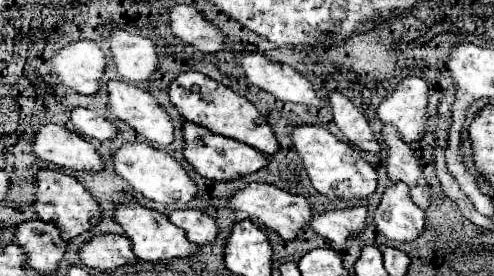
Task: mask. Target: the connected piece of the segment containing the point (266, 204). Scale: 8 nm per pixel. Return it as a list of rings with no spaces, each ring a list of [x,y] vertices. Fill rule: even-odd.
[[[250,184],[248,188],[244,188],[244,190],[236,192],[236,196],[232,196],[228,200],[228,206],[234,208],[236,212],[244,212],[254,222],[260,222],[266,228],[278,232],[284,240],[298,238],[308,228],[308,222],[312,218],[312,204],[306,198],[284,192],[284,190],[270,186],[270,184]]]

